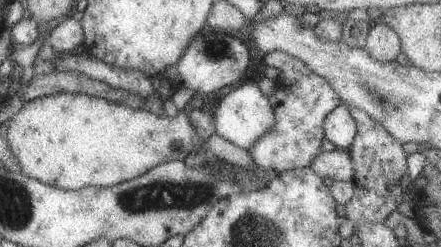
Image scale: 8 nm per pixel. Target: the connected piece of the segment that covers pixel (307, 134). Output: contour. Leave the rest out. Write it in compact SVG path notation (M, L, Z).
M271 51L263 56L264 64L268 67L276 68L280 74L276 78L273 93L268 96L268 102L272 106L272 114L274 114L274 126L270 126L270 130L266 130L265 134L258 136L250 148L246 150L250 156L252 163L256 167L260 167L263 170L269 172L283 172L296 170L310 165L310 160L322 151L322 139L324 135L324 118L326 114L330 114L330 110L333 110L340 104L338 96L334 94L332 86L313 74L301 61L296 58L290 57L288 54L284 54L280 51Z

